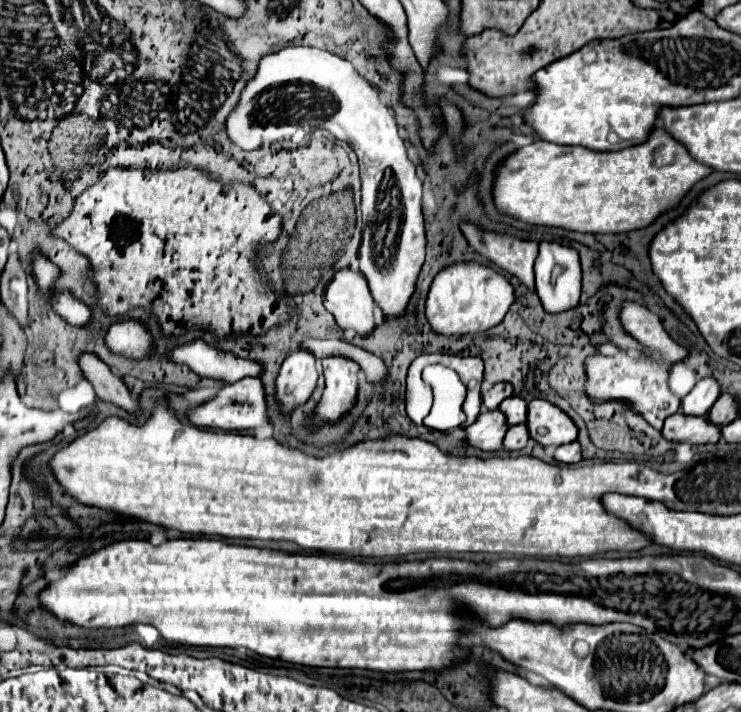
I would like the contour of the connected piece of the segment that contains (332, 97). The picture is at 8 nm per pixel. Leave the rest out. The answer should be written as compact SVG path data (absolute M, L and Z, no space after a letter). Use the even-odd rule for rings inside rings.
M284 47L278 53L268 53L260 59L256 75L246 83L242 95L226 119L226 133L234 145L242 151L254 151L262 147L266 135L268 141L278 141L292 137L298 129L314 129L324 127L336 139L346 141L360 161L360 181L362 181L362 245L360 245L360 271L366 281L362 281L362 273L350 267L334 271L332 281L324 291L324 307L336 317L336 323L342 329L354 329L358 335L368 335L374 321L374 301L380 305L384 315L402 315L410 295L414 293L416 277L424 263L426 255L426 237L424 237L424 219L422 219L422 181L416 175L416 165L410 161L406 145L398 135L398 125L390 107L386 107L372 85L362 79L354 67L322 49L314 47ZM398 249L406 249L406 253L396 255Z

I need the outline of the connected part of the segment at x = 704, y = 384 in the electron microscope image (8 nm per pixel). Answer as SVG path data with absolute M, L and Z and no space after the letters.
M702 379L694 385L694 389L686 397L682 397L680 413L688 417L702 417L710 411L718 395L720 395L720 385L714 379Z

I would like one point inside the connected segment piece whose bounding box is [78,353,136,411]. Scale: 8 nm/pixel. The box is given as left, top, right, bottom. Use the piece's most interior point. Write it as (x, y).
(108, 387)

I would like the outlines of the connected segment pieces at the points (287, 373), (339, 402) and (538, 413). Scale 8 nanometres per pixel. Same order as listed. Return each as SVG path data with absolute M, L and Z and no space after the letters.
M296 347L288 353L276 379L276 395L284 411L294 411L308 401L316 385L316 359L304 349Z
M328 355L322 359L322 365L326 385L322 401L316 407L316 417L320 421L334 421L348 411L356 399L356 373L360 367L356 361L350 361L342 355Z
M546 399L530 401L526 425L530 437L544 447L572 443L578 437L578 427L574 425L574 421L560 407L552 405Z

